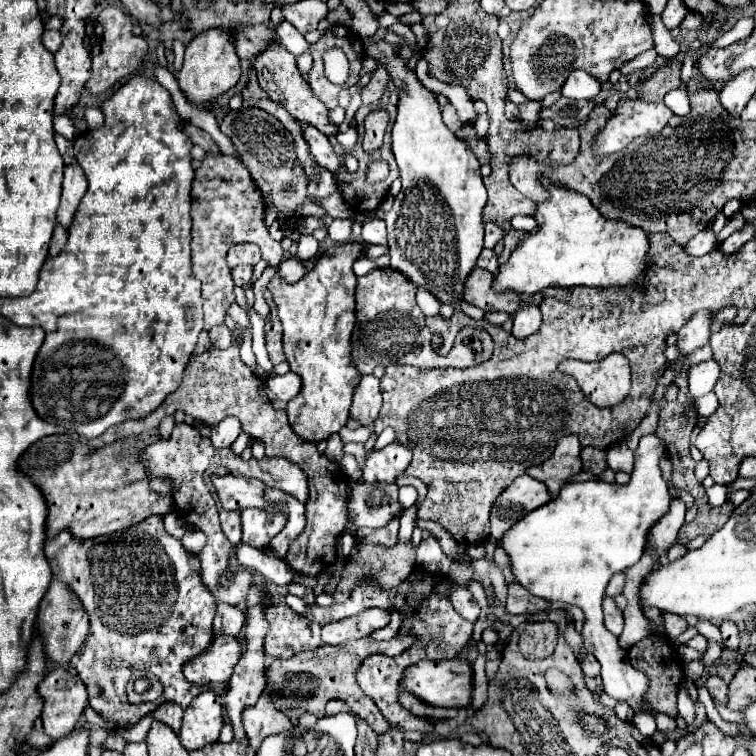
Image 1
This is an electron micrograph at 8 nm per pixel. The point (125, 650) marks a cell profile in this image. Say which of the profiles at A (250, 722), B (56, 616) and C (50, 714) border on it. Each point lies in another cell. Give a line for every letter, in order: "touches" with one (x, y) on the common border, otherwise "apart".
A: apart
B: touches (84, 611)
C: touches (85, 688)

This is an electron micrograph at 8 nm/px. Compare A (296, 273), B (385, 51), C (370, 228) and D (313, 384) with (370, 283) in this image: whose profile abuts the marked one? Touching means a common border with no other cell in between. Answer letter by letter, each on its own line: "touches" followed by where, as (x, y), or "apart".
A: apart
B: touches (404, 275)
C: apart
D: touches (353, 329)

